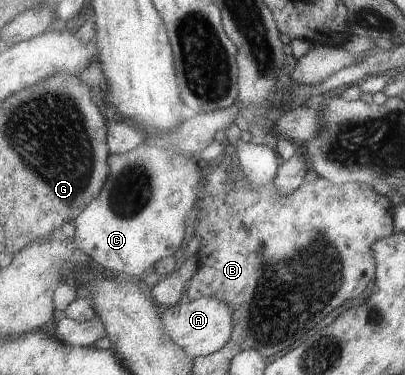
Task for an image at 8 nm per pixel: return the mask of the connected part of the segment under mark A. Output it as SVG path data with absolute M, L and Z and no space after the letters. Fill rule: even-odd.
M217 298L185 299L177 307L164 308L162 319L175 343L184 348L192 359L210 356L223 349L235 330L232 309Z

